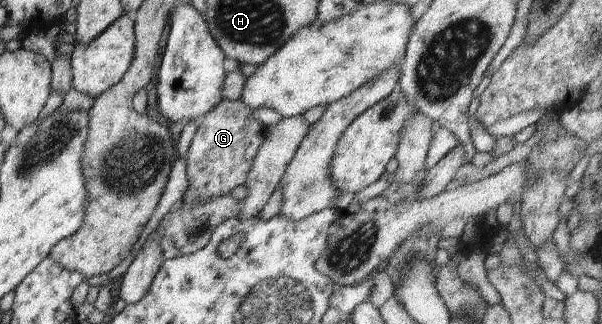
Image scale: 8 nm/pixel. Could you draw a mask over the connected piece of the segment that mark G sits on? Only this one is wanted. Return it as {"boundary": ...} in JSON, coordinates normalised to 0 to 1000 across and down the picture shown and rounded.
{"boundary":[[[369,309],[362,330],[355,330],[327,380],[329,401],[309,488],[309,540],[316,571],[301,623],[292,627],[284,651],[302,639],[301,627],[322,633],[326,620],[349,620],[352,608],[380,602],[385,583],[409,568],[419,497],[442,423],[442,395],[419,361],[419,336],[400,309]]]}

